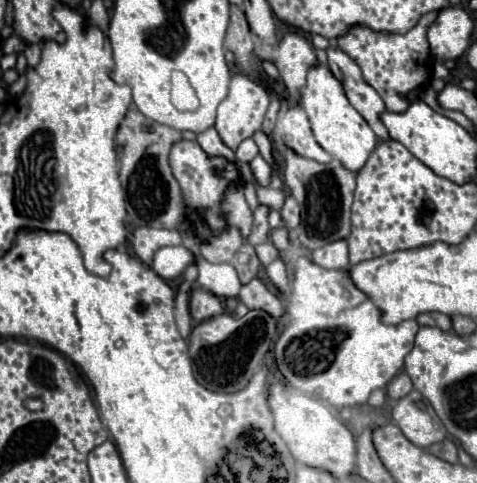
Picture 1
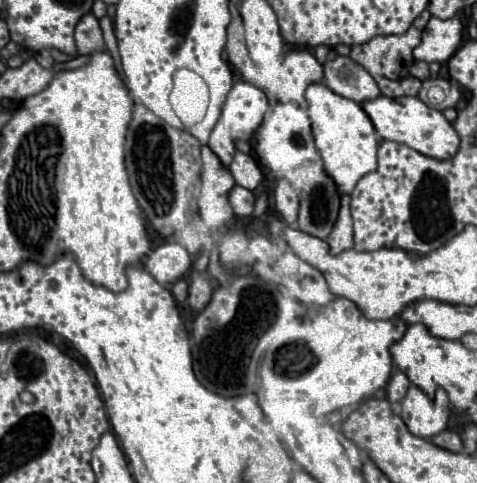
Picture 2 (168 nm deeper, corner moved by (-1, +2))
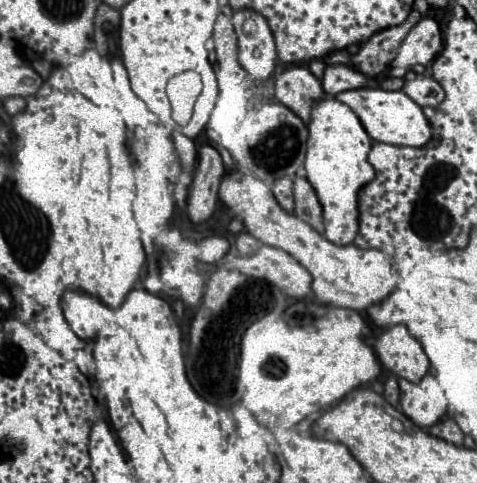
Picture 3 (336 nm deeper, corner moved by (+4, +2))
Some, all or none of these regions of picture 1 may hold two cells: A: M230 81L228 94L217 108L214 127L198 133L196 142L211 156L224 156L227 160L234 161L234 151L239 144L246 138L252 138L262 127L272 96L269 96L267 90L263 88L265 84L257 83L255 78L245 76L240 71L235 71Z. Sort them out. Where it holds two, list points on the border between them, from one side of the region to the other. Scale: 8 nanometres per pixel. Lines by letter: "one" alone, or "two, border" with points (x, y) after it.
A: two, border (213, 127), (224, 143), (234, 150)

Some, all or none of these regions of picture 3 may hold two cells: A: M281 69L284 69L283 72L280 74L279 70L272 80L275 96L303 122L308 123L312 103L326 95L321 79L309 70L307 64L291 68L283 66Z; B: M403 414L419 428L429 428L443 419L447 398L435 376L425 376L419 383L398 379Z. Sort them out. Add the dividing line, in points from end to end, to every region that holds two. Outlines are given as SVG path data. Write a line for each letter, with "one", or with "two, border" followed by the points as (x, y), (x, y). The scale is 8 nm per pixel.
A: one
B: one

